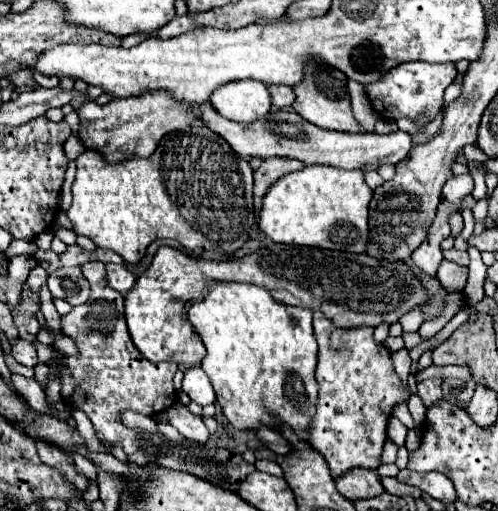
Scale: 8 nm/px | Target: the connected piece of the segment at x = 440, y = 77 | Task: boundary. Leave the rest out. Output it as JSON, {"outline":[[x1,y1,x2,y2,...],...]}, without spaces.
{"outline":[[415,61,415,63,397,65,395,69,385,73,377,83,367,85,365,91,367,91,367,97,371,99,371,105,377,111,377,115,385,121,397,121,401,117,409,117,409,119,427,117,433,121,445,105,443,93,453,83,455,75,457,75,457,69,451,63,433,65,433,63]]}

